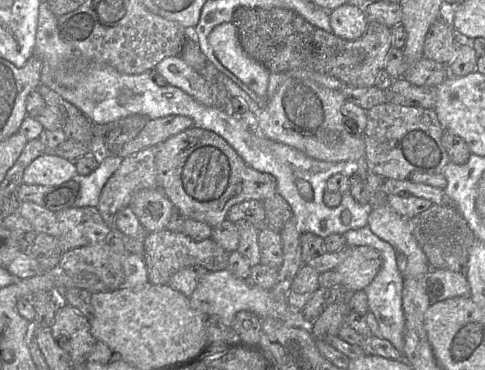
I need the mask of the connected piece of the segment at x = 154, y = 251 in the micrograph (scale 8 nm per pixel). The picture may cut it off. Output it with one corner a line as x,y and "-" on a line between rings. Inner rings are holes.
164,229
146,235
143,259
147,267
149,282
154,285
167,285
174,273
188,266
201,266
208,272
227,269
229,253
211,238
194,241
182,232

